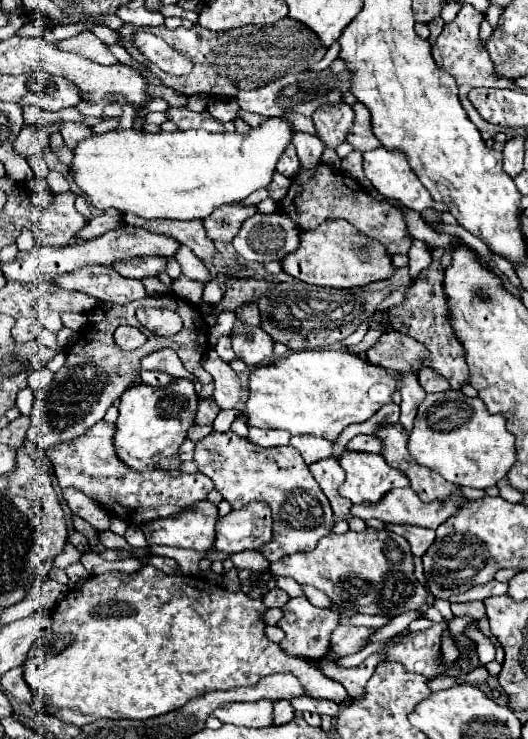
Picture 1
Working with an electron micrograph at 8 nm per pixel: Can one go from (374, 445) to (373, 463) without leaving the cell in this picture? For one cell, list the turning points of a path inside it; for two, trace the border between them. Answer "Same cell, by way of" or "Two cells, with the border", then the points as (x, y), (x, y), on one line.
Two cells, with the border (346, 450), (351, 451), (352, 453), (355, 453), (356, 451), (359, 451), (360, 453), (369, 454), (379, 453)

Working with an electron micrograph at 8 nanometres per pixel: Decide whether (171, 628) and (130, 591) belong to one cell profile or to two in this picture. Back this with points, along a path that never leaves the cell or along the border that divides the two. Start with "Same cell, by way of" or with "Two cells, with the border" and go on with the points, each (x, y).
Same cell, by way of (149, 613)

